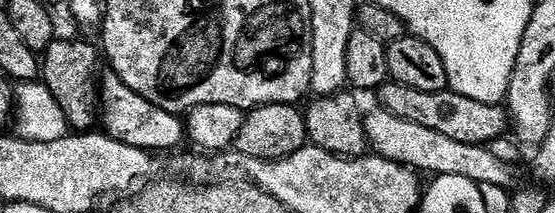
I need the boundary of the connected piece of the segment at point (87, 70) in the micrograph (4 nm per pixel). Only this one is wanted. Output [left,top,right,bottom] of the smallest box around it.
[41,39,101,131]

